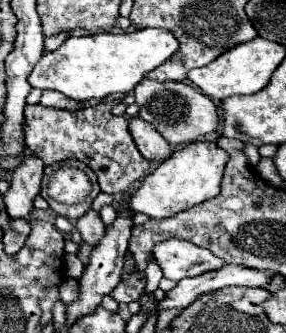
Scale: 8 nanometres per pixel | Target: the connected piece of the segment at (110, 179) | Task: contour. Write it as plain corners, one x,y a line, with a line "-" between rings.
120,99
103,101
89,109
67,111
67,109
49,109
43,105
25,107
25,145
39,157
45,165
55,165
65,159
77,159
85,163
101,185
103,193
117,195
127,193
139,179
149,173
147,161
135,147
135,141
129,131
125,117
111,113
111,107
121,103

